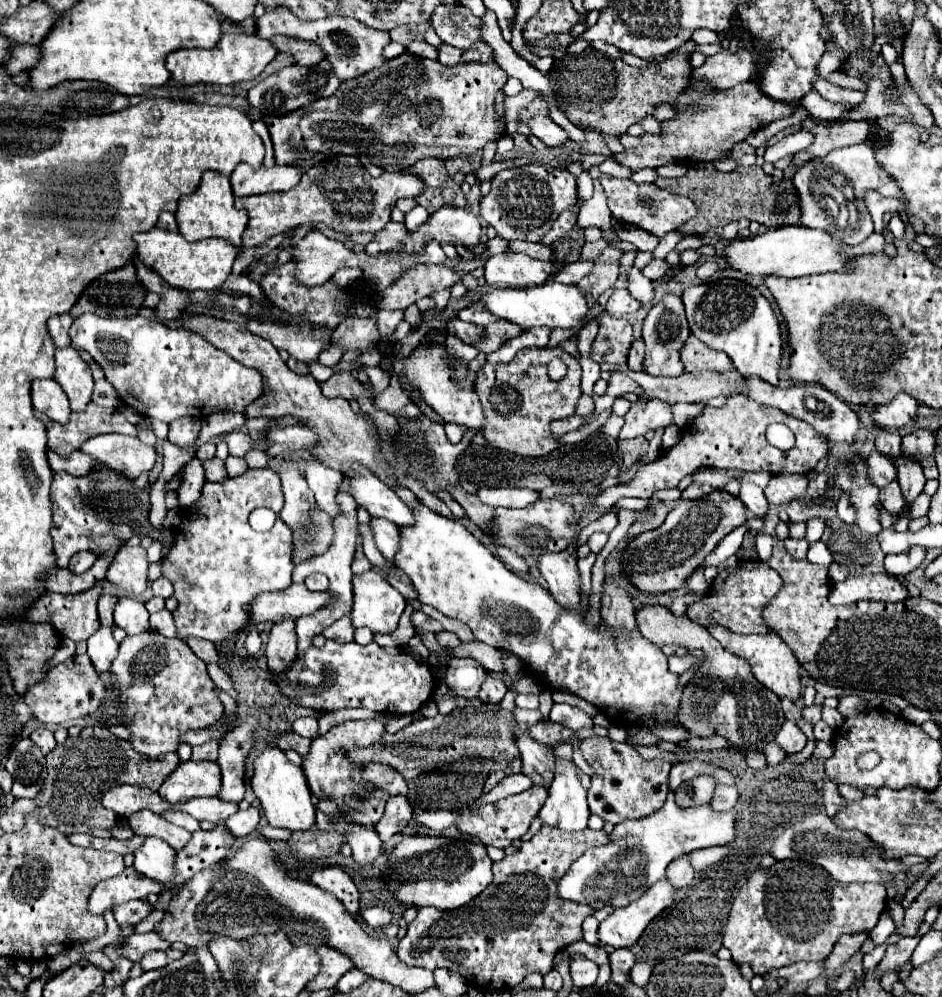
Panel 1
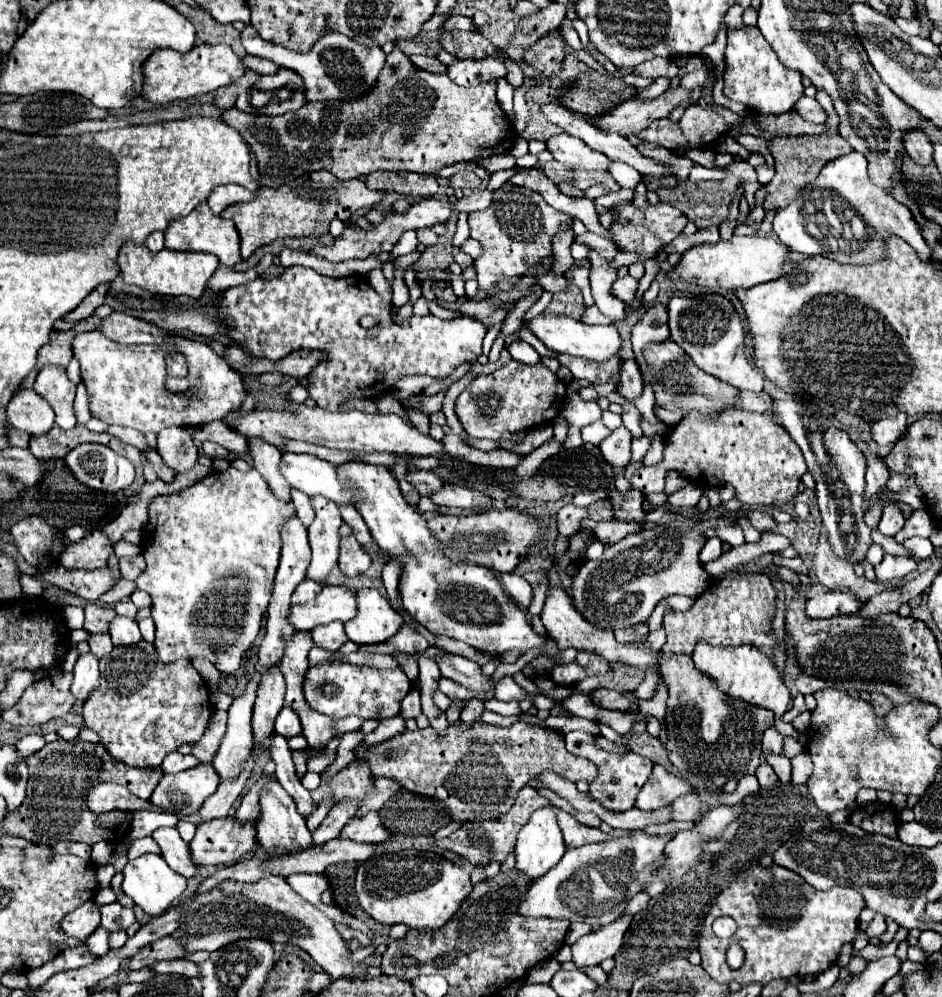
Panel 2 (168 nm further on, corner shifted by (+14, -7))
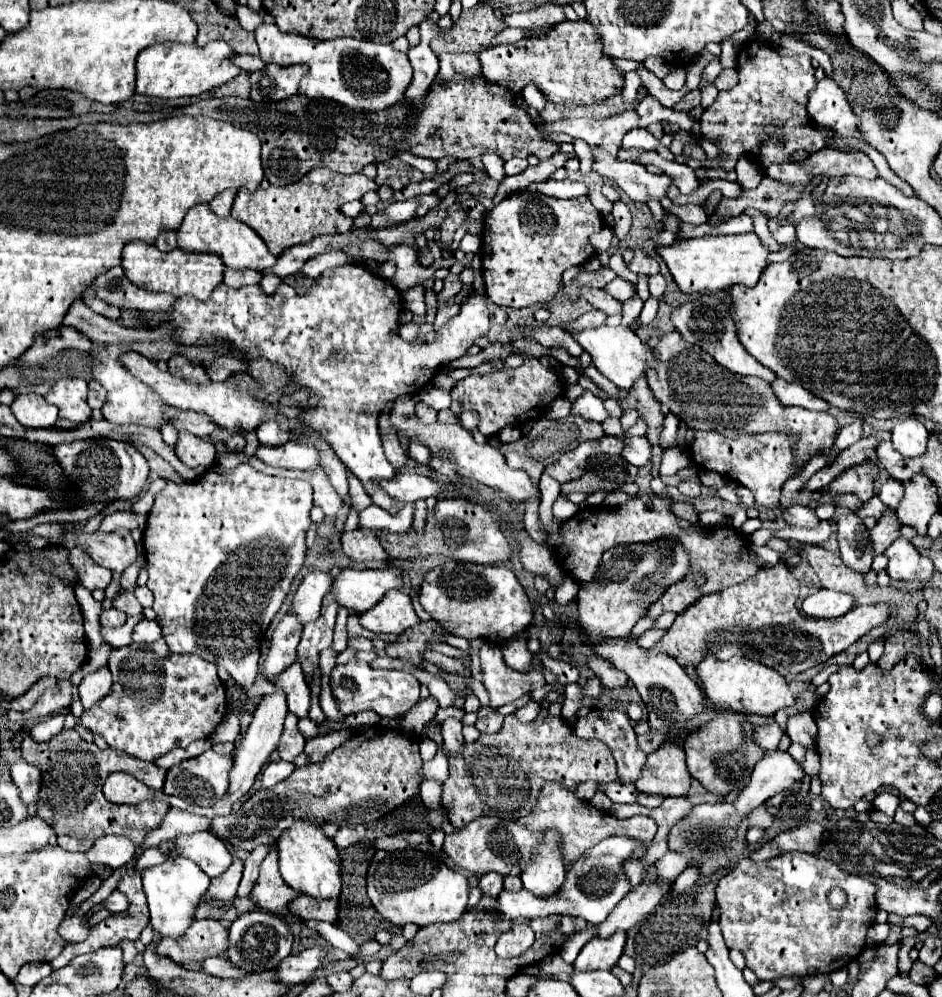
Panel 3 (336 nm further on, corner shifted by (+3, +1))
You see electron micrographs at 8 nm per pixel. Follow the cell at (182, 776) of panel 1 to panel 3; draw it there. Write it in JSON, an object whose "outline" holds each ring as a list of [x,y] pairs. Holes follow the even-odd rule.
{"outline":[[[207,750],[205,754],[201,754],[197,758],[185,760],[181,764],[169,768],[163,792],[171,794],[171,796],[179,796],[197,806],[213,806],[227,792],[231,768],[233,768],[233,756],[221,756],[213,750]]]}

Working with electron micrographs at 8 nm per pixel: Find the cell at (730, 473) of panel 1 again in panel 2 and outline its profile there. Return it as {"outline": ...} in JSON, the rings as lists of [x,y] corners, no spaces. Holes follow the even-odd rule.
{"outline":[[[668,472],[666,474],[666,490],[664,492],[672,494],[672,492],[684,488],[686,484],[688,484],[688,478],[684,474],[680,474],[680,472]]]}

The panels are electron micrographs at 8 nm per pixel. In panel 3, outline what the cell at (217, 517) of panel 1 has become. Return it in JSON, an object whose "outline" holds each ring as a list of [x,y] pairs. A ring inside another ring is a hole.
{"outline":[[[239,464],[231,470],[221,468],[221,466],[213,466],[209,468],[205,474],[201,474],[197,480],[191,482],[173,482],[167,480],[165,488],[155,496],[155,504],[149,512],[149,520],[145,526],[145,534],[143,534],[143,546],[145,546],[145,558],[147,558],[147,572],[149,572],[149,580],[147,580],[147,588],[153,592],[155,602],[153,602],[153,610],[157,612],[159,618],[159,626],[163,630],[163,638],[169,646],[169,650],[173,654],[197,654],[207,662],[213,662],[217,666],[223,666],[233,680],[249,690],[253,680],[259,676],[259,644],[263,640],[265,630],[269,628],[273,616],[279,612],[285,594],[291,586],[291,580],[295,578],[295,574],[301,570],[303,560],[305,560],[305,532],[311,524],[309,520],[309,510],[313,508],[313,496],[311,496],[311,486],[305,480],[291,480],[291,478],[279,478],[279,476],[269,476],[263,474],[259,470],[255,470],[249,464]]]}

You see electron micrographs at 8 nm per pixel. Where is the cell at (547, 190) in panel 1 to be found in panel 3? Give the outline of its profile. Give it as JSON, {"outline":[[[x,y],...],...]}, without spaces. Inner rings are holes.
{"outline":[[[527,190],[507,196],[485,214],[481,260],[487,296],[493,304],[511,308],[551,300],[561,286],[561,274],[569,266],[583,264],[595,256],[589,236],[601,230],[601,226],[603,216],[587,196],[561,200]]]}

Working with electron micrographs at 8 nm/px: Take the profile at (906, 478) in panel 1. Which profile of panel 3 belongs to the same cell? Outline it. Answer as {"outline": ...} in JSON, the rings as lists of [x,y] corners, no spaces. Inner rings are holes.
{"outline":[[[885,514],[883,518],[879,518],[877,526],[871,530],[871,536],[873,536],[873,548],[875,548],[875,554],[881,554],[889,548],[889,544],[901,536],[901,526],[903,522],[893,514]]]}

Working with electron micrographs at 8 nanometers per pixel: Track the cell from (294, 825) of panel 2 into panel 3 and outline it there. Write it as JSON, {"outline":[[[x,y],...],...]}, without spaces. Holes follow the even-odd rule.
{"outline":[[[295,820],[277,840],[279,870],[289,886],[313,898],[337,898],[341,892],[341,860],[331,838],[327,838],[319,824],[309,820]]]}

